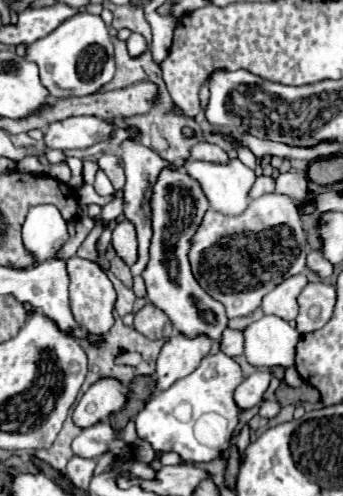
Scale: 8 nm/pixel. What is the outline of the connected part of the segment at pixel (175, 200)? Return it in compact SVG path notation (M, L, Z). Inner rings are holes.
M165 166L151 188L149 204L153 236L149 246L149 262L141 274L147 286L149 302L161 308L173 322L175 330L187 338L209 334L213 340L219 340L221 332L227 328L225 308L199 286L189 264L189 250L193 244L191 238L197 234L203 216L209 210L209 200L201 190L201 184L185 170Z

